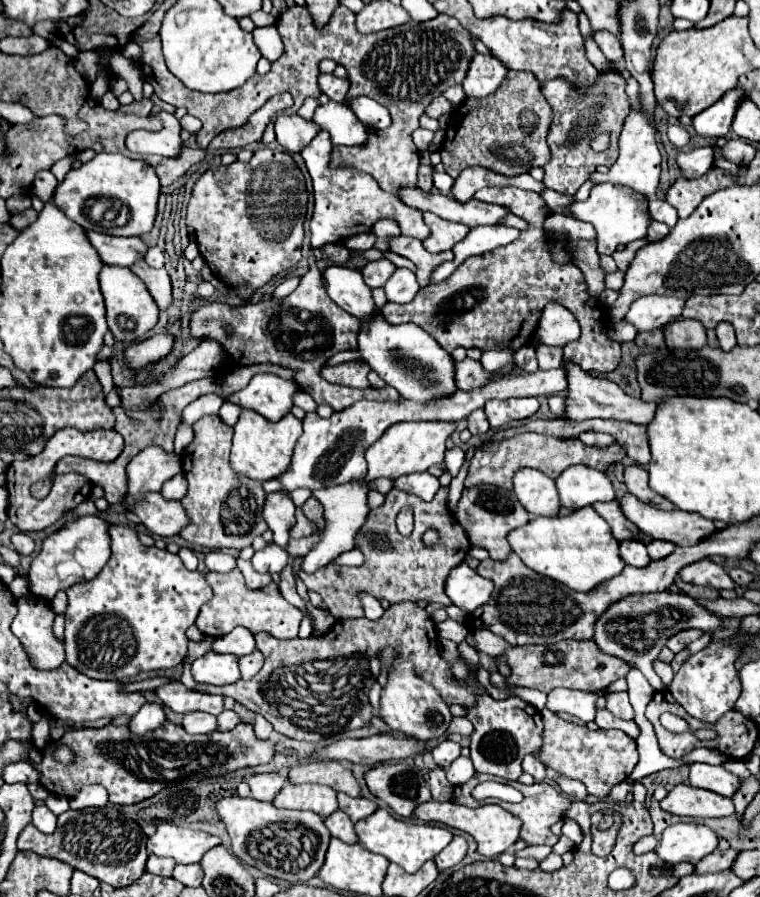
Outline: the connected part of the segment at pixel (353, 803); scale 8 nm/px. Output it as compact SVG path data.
M344 792L338 794L338 804L340 804L340 810L344 810L352 822L358 822L362 818L368 818L370 814L374 814L378 810L376 802L368 800L368 798L352 798Z

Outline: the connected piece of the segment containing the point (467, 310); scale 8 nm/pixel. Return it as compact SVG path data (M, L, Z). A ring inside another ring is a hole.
M484 188L474 194L480 202L492 202L508 208L512 214L528 222L528 228L520 232L520 238L504 248L484 252L480 256L466 258L456 272L438 284L422 288L414 302L394 304L388 302L380 311L393 325L412 322L426 330L446 352L454 348L478 348L482 352L494 348L510 348L516 352L530 342L534 328L540 320L540 312L546 304L558 302L568 308L582 326L582 338L572 342L572 348L564 348L562 360L574 362L584 372L608 374L620 364L620 344L608 338L608 314L606 306L588 294L584 274L574 262L558 264L550 254L550 238L544 232L544 220L548 214L546 202L540 194L520 188Z

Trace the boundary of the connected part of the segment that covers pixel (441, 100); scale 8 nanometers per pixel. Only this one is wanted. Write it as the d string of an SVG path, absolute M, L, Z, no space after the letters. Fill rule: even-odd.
M438 96L438 98L434 98L432 104L426 108L426 114L428 114L430 118L440 118L440 116L448 114L452 108L454 108L452 102L448 102L444 96Z

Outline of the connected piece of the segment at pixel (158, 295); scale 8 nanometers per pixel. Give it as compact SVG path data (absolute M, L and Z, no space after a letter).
M138 260L136 264L130 266L130 270L146 284L146 288L152 294L152 298L156 300L158 308L164 310L172 302L172 284L170 284L170 276L164 268L156 270L156 268L150 268L144 260Z

